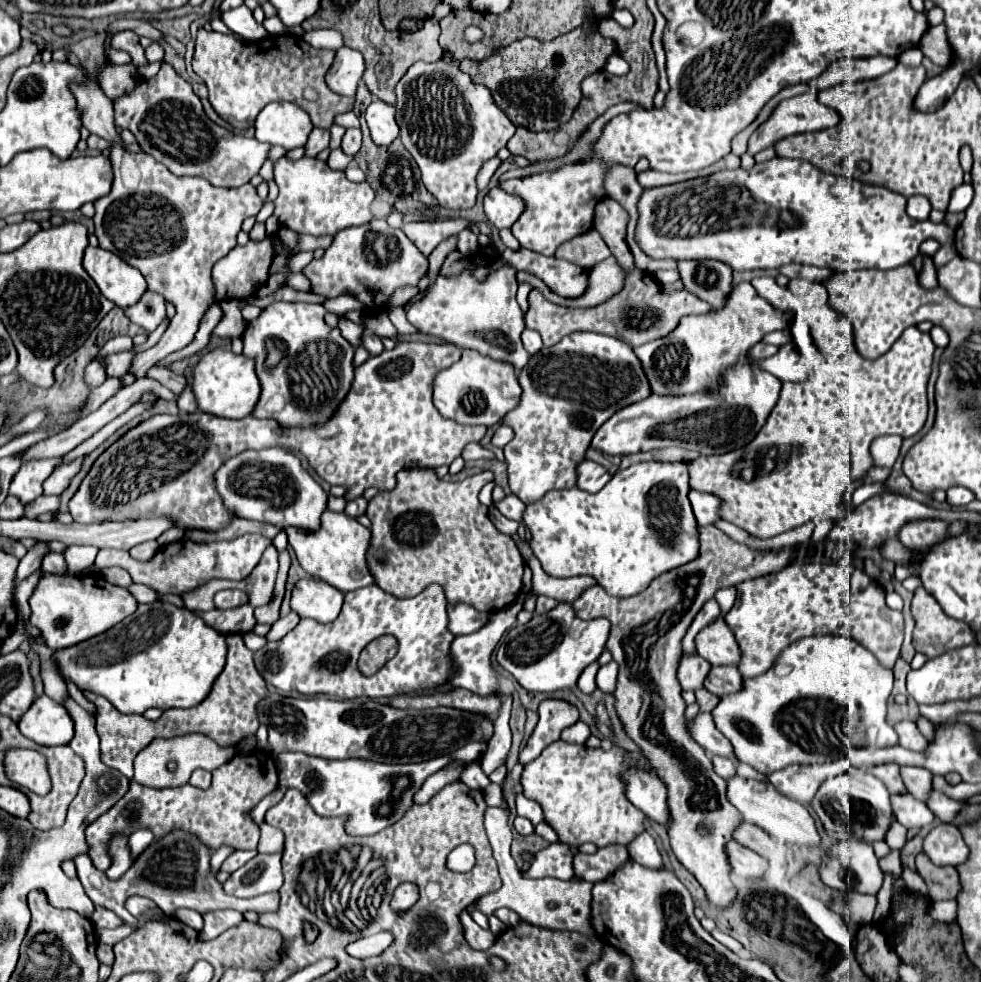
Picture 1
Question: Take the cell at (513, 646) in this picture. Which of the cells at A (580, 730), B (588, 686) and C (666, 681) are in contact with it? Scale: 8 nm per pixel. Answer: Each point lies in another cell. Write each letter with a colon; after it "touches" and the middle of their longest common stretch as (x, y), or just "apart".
A: apart
B: touches (583, 670)
C: touches (593, 619)

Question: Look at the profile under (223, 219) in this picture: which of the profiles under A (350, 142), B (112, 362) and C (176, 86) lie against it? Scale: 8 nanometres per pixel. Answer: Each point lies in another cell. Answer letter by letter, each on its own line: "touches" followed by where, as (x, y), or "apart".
A: apart
B: touches (131, 362)
C: touches (191, 175)

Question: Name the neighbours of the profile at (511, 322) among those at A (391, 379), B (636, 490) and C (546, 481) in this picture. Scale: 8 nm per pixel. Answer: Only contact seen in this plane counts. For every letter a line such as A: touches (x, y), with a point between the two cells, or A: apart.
A: touches (456, 345)
B: apart
C: touches (524, 364)

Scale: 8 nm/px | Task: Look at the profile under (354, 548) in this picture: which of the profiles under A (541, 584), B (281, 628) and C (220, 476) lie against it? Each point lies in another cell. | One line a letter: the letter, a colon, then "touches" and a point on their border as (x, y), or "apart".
A: apart
B: apart
C: touches (307, 529)

